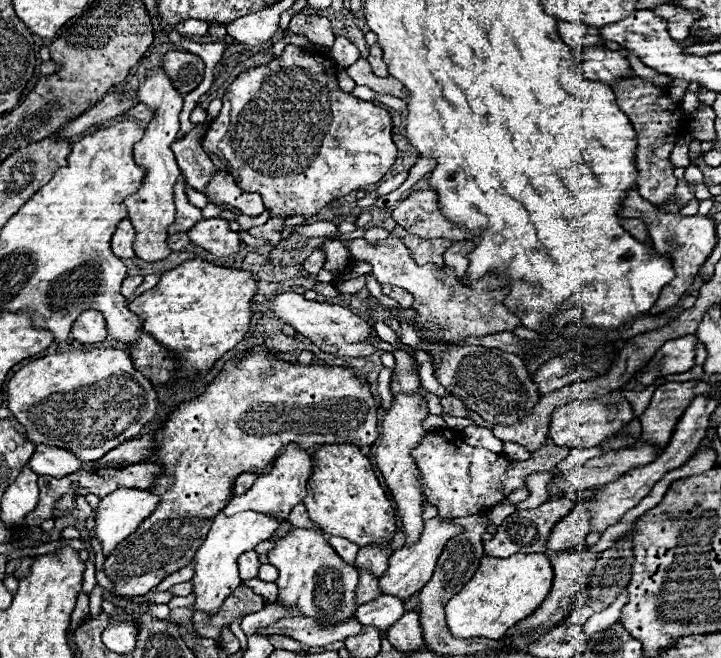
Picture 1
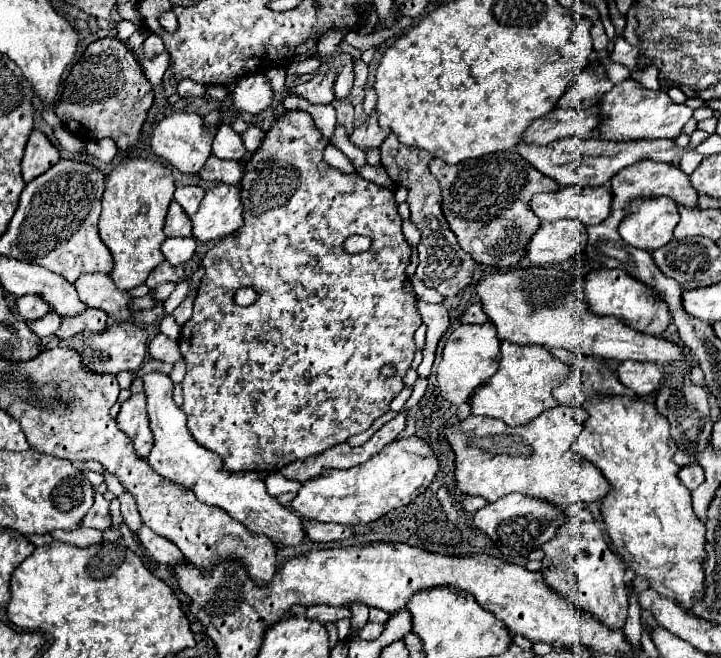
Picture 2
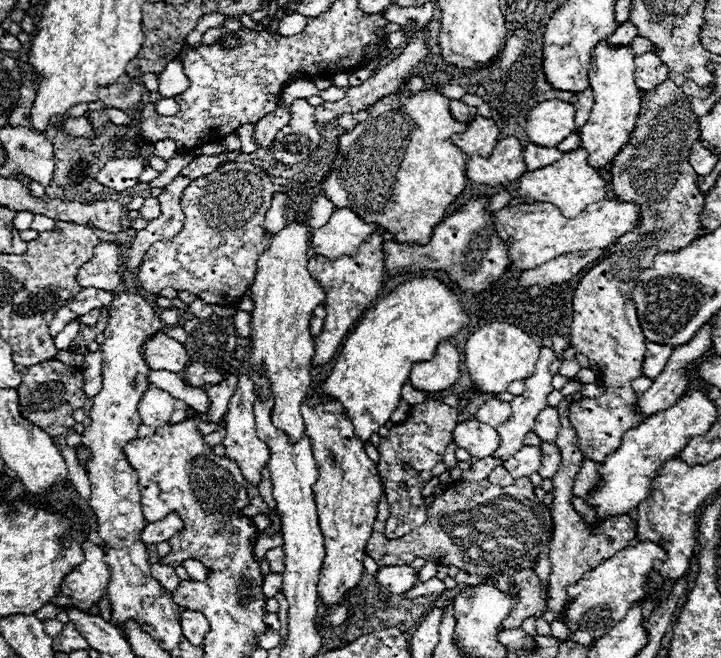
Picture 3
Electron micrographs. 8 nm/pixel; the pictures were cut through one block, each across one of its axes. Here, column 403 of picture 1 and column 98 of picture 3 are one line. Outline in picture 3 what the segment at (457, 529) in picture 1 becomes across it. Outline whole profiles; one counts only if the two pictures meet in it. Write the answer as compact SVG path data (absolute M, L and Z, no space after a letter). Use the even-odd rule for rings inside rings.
M84 540L82 550L84 562L66 574L58 596L52 600L52 604L56 604L60 610L70 606L90 610L96 600L106 596L110 572L104 562L104 552L88 540Z

